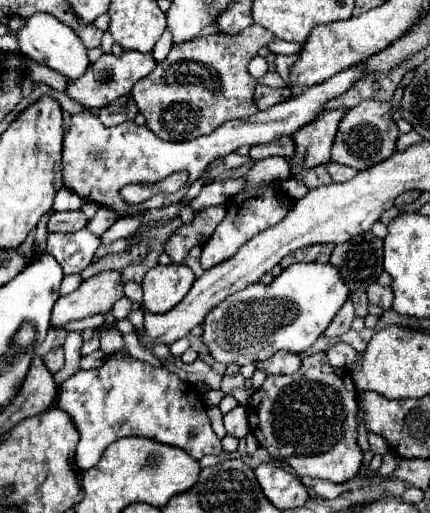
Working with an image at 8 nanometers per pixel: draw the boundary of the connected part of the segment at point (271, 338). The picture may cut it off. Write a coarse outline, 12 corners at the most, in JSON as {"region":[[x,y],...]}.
{"region":[[295,263],[205,317],[225,365],[303,353],[349,295],[331,263]]}

